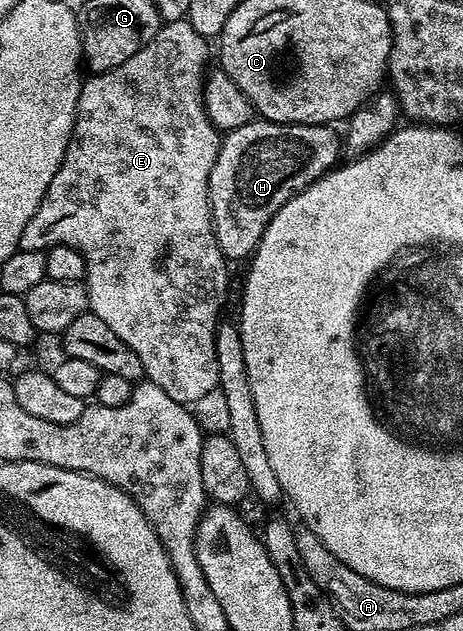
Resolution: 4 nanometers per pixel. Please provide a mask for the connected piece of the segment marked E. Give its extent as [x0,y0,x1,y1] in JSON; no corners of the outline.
[19,19,230,405]

